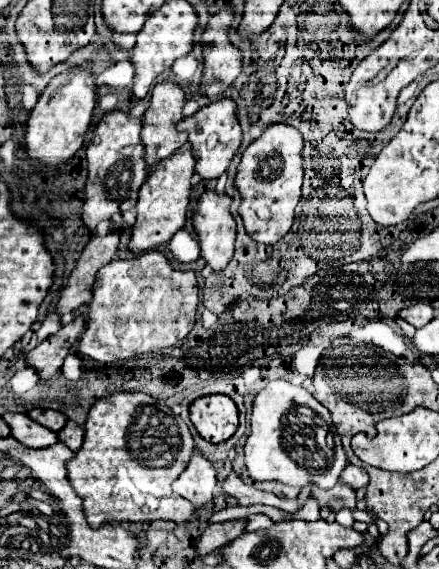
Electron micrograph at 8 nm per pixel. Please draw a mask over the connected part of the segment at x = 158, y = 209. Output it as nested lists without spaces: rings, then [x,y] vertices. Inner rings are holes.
[[[184,147],[180,149],[180,153],[176,153],[176,157],[170,157],[168,161],[160,161],[160,165],[152,165],[148,169],[150,175],[140,187],[140,197],[136,203],[136,223],[132,227],[132,237],[128,243],[128,249],[132,253],[144,253],[144,251],[164,247],[176,235],[176,231],[184,227],[194,165],[196,161],[190,149]]]

